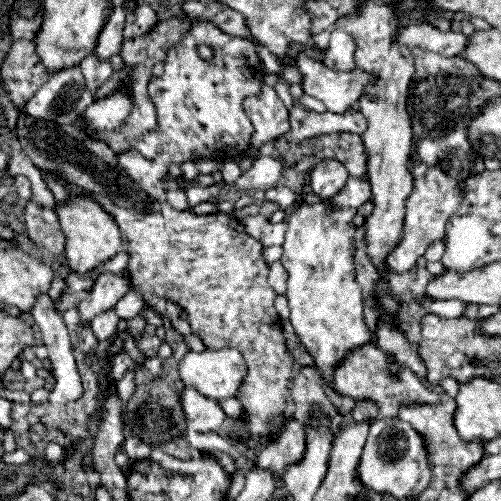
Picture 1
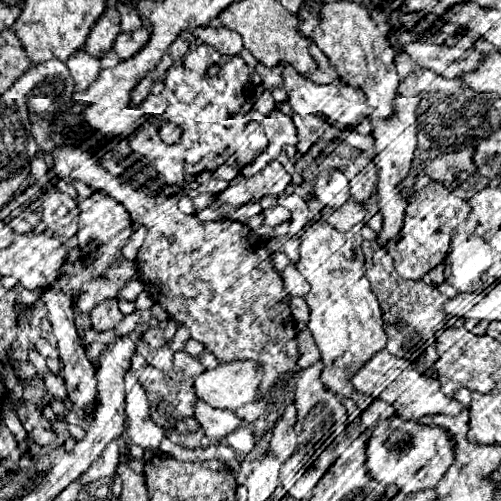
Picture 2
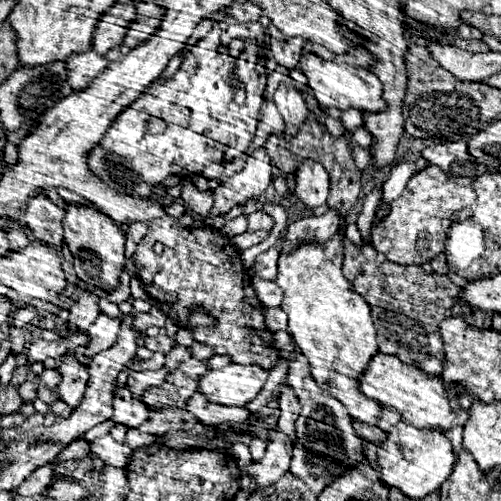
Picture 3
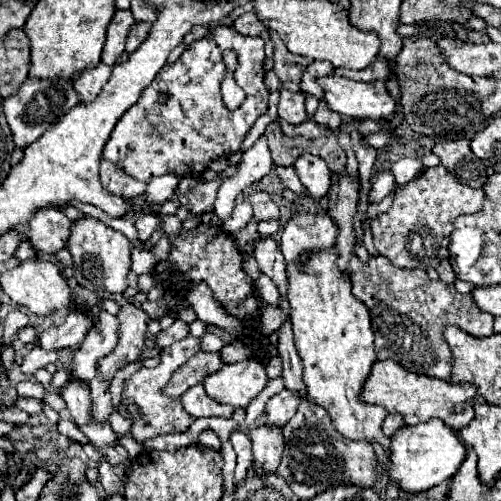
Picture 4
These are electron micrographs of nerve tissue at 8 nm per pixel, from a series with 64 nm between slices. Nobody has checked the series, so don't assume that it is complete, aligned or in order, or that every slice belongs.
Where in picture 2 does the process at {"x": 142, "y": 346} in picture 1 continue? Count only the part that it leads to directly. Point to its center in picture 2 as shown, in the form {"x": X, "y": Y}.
{"x": 154, "y": 337}

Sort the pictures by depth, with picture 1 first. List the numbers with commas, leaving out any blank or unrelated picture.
1, 2, 3, 4

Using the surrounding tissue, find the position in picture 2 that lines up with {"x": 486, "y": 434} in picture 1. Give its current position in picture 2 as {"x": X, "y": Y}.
{"x": 498, "y": 438}

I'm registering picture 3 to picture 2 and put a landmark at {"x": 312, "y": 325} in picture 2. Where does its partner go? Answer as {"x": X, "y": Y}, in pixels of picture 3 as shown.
{"x": 293, "y": 331}

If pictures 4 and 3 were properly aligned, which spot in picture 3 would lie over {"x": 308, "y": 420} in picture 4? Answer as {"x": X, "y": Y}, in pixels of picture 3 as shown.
{"x": 321, "y": 413}

